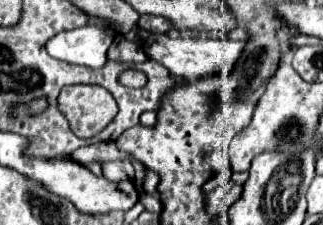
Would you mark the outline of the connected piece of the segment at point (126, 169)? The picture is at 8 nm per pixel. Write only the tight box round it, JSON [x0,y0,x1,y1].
[103,162,135,182]

